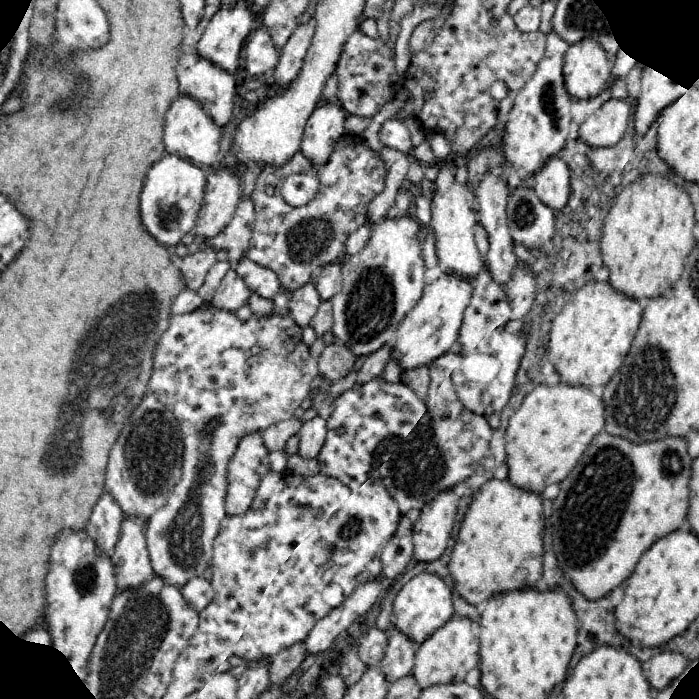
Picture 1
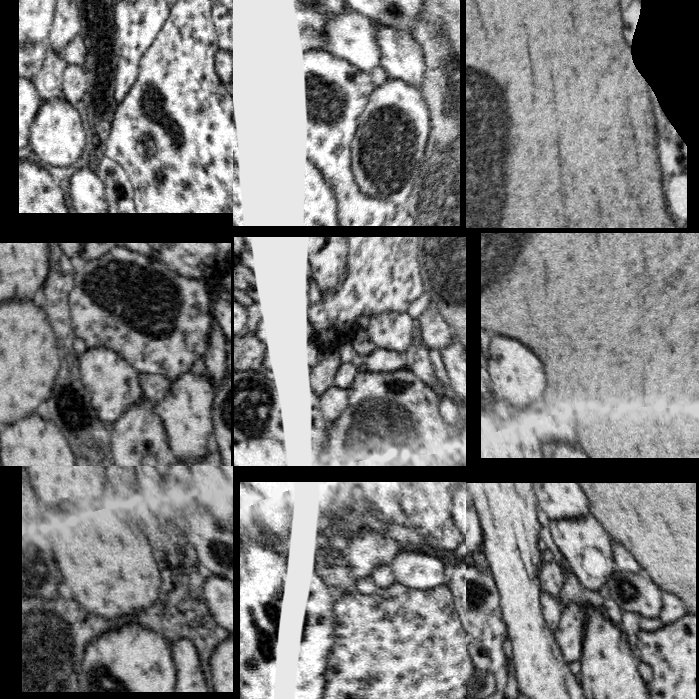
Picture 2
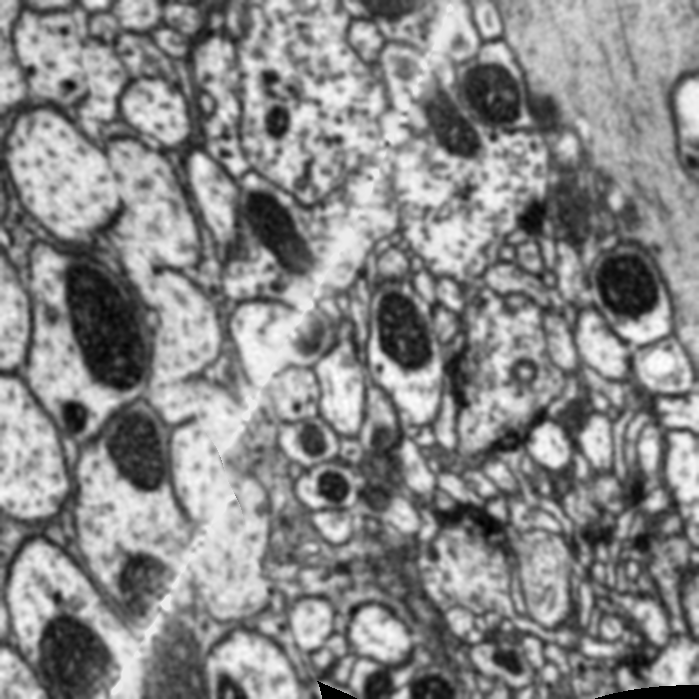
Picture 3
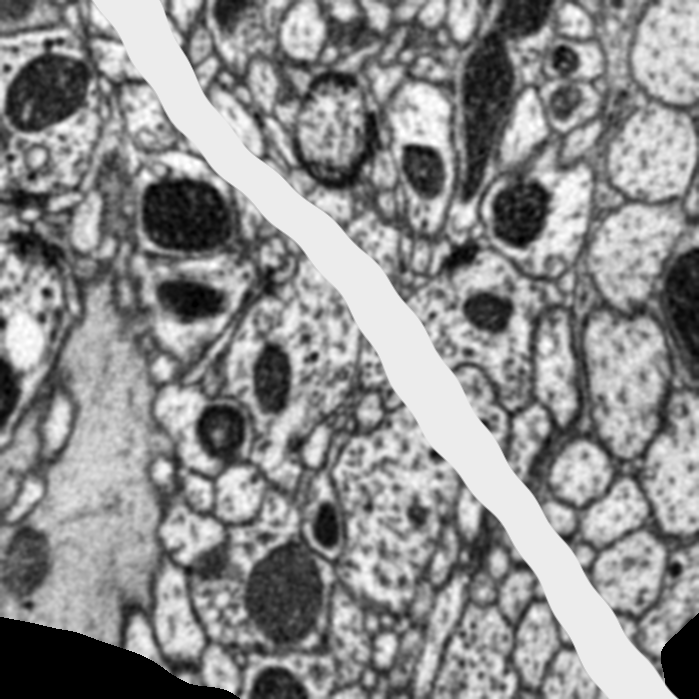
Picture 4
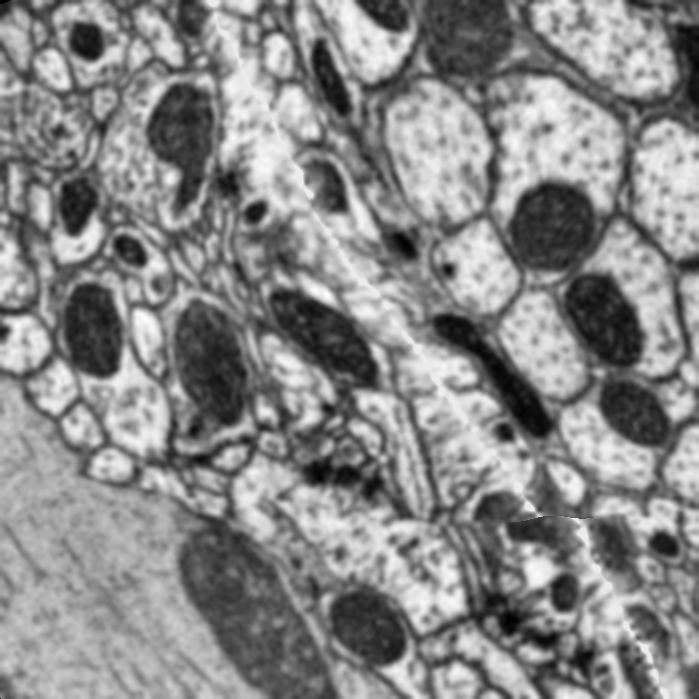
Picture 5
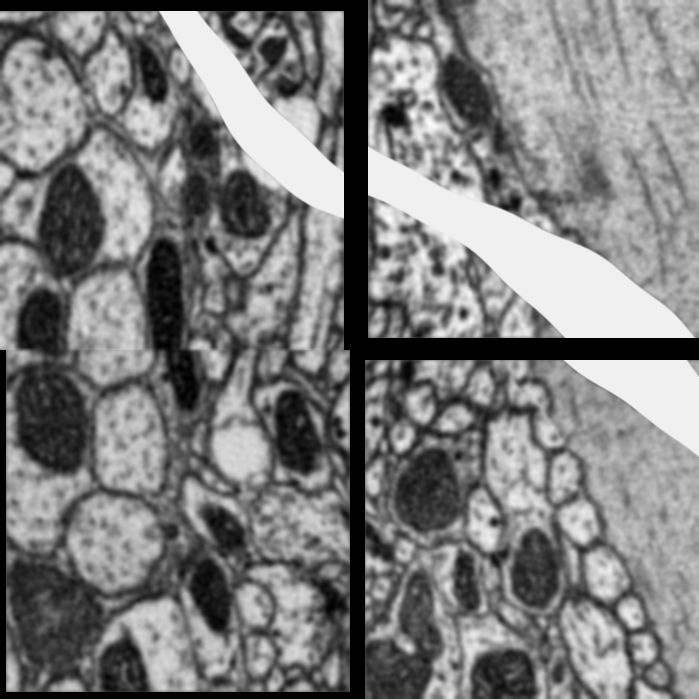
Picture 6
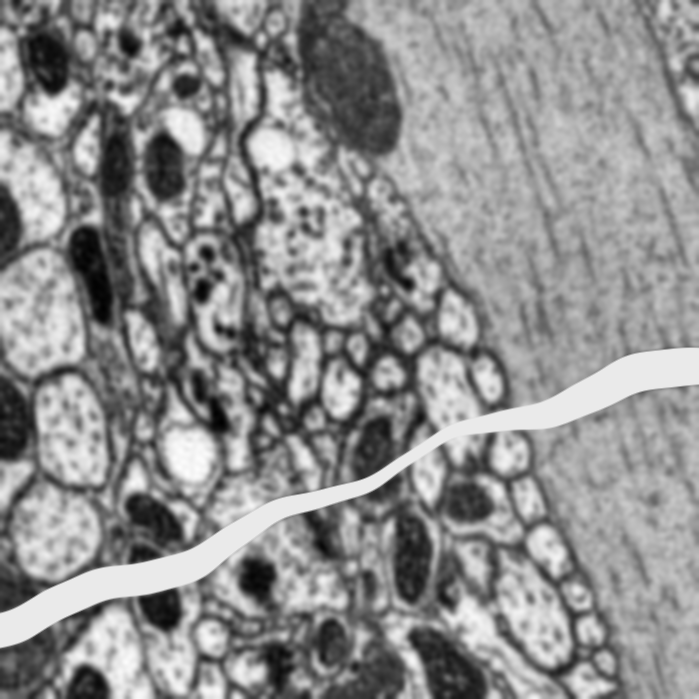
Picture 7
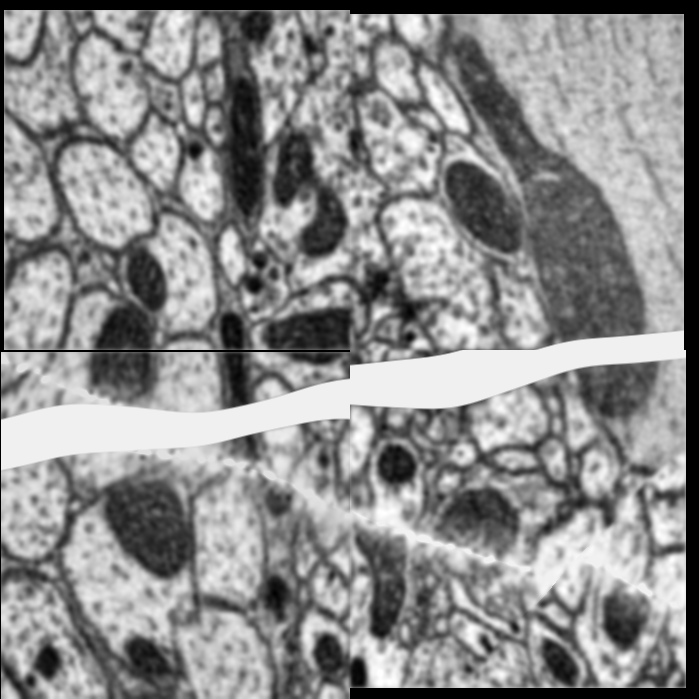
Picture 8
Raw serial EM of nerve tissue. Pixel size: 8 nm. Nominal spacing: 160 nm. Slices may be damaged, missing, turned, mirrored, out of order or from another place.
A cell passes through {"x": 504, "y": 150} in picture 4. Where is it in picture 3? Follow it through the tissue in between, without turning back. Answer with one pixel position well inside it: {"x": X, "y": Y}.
{"x": 342, "y": 386}

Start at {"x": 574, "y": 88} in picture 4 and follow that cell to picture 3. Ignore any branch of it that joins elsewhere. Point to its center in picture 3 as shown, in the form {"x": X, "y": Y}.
{"x": 311, "y": 442}

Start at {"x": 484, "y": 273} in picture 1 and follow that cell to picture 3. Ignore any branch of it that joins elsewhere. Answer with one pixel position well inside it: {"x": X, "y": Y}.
{"x": 297, "y": 393}

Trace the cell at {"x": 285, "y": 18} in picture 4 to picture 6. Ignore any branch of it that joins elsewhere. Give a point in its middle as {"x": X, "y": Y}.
{"x": 485, "y": 526}

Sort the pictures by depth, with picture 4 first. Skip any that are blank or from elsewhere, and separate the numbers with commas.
4, 3, 1, 2, 8, 5, 6, 7

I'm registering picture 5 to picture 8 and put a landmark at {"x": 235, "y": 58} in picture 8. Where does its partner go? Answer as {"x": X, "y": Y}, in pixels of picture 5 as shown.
{"x": 643, "y": 612}

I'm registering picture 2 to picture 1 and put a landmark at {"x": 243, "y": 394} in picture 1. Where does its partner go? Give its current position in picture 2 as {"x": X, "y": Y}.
{"x": 346, "y": 280}

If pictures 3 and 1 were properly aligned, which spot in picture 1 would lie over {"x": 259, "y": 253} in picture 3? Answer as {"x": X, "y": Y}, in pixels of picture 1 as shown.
{"x": 442, "y": 440}

